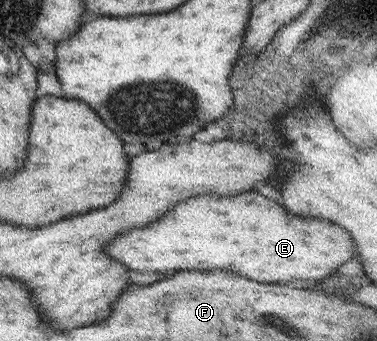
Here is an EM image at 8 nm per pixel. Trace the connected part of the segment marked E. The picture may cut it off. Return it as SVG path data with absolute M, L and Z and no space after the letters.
M237 193L231 197L205 195L191 197L175 204L161 219L145 225L125 230L107 242L105 253L123 263L133 271L151 271L151 273L167 273L173 275L179 271L211 271L215 267L223 271L233 271L241 277L259 283L287 283L287 281L319 281L329 277L339 269L341 263L353 259L353 241L345 229L321 219L307 219L287 213L279 203L259 195L259 193Z

